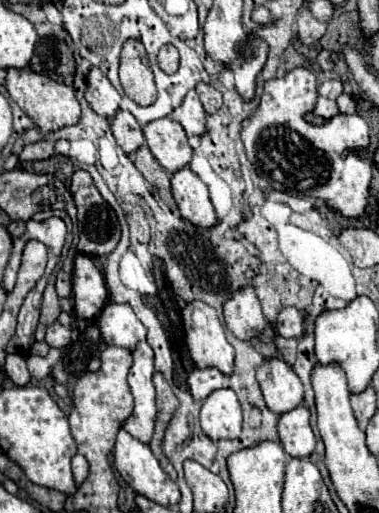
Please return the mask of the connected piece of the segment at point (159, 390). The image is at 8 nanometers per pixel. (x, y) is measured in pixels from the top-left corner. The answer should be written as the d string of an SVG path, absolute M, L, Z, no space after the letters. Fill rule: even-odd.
M154 373L154 387L156 387L156 405L158 405L158 417L156 417L156 431L154 431L154 437L150 441L150 449L152 453L156 455L156 459L160 461L160 467L172 477L176 479L176 471L174 467L170 465L170 461L166 459L166 455L162 453L162 437L164 437L164 431L166 431L166 425L168 421L172 419L176 407L178 407L178 399L176 395L172 393L172 389L168 387L166 379L162 373Z

